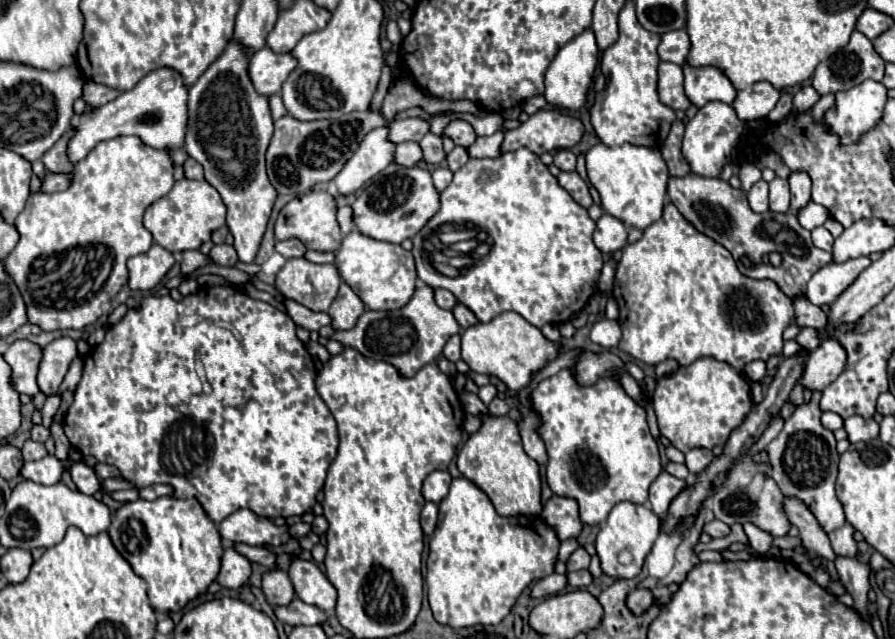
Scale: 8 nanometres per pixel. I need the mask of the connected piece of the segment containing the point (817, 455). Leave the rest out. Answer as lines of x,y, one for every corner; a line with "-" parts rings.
820,393
812,395
810,403
800,405
794,415
784,423
780,435
768,445
768,455
772,463
772,477
778,483
780,491
788,497
802,499
808,509
816,515
818,523
826,533
842,527
846,523
842,503
836,499
834,483
838,475
838,451
832,431
820,423

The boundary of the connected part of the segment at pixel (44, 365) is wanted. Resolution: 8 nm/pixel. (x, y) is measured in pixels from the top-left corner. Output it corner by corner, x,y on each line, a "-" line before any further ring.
70,337
54,339
44,347
44,355
40,359
40,371
38,371
38,385
46,395
54,395
58,391
58,385
62,383
76,355
78,355
76,341

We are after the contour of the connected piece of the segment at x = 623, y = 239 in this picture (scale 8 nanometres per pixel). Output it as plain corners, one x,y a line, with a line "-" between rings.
604,213
596,221
594,245
602,253
614,253
614,251
622,249
626,243
628,243
628,229
626,229
626,225
620,219

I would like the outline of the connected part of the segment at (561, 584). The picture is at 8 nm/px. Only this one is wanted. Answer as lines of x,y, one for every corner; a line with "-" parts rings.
552,573
544,579
540,579
534,587
532,587
532,597
546,597
546,595
556,595
560,591
564,591
568,587
568,579
566,573

